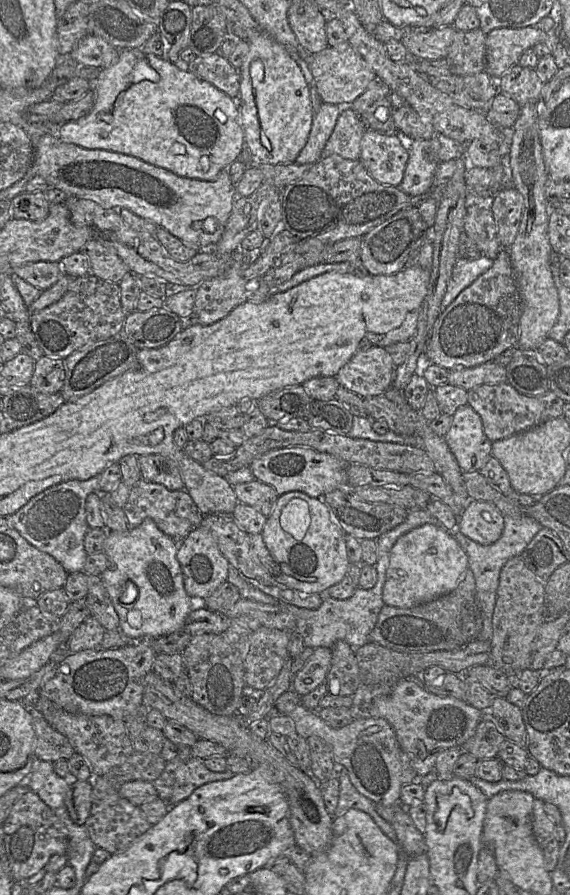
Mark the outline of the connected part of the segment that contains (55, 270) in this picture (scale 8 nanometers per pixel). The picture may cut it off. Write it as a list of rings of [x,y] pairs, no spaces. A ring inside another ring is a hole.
[[[47,261],[15,267],[13,273],[42,291],[49,289],[66,275],[59,262]]]

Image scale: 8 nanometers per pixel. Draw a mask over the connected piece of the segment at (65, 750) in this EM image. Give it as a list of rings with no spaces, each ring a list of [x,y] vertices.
[[[33,707],[31,714],[35,732],[36,759],[55,762],[60,759],[68,760],[76,753],[69,740],[52,728],[39,710]]]

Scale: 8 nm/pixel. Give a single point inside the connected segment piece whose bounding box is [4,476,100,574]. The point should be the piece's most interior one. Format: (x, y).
(54, 521)

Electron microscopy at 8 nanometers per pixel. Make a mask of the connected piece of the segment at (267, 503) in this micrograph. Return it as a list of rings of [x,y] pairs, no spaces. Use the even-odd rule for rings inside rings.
[[[259,480],[233,486],[238,502],[249,505],[268,517],[278,498],[275,489]]]

